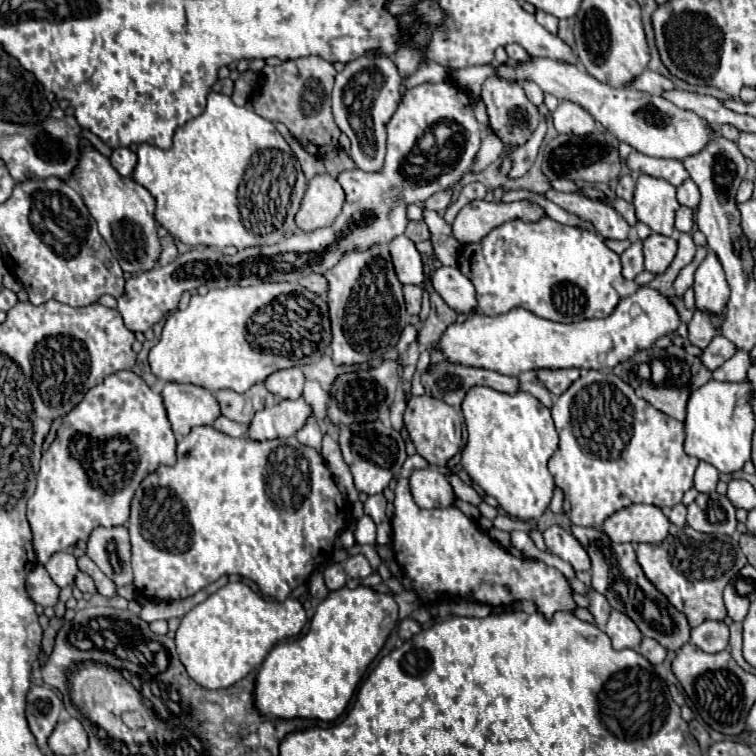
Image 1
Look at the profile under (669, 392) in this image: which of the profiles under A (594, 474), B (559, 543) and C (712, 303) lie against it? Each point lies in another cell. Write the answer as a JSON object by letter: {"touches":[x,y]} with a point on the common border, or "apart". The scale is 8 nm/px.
{"A":{"touches":[644,399]},"B":"apart","C":"apart"}

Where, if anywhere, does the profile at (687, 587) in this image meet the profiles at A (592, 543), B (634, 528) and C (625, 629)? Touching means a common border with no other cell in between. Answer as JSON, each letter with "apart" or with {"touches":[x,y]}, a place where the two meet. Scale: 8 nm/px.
{"A":{"touches":[658,590]},"B":{"touches":[652,543]},"C":"apart"}

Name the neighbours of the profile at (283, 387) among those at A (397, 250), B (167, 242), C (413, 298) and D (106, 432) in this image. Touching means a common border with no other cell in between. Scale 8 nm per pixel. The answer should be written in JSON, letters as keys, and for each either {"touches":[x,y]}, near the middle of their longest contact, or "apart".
{"A":"apart","B":"apart","C":"apart","D":"apart"}

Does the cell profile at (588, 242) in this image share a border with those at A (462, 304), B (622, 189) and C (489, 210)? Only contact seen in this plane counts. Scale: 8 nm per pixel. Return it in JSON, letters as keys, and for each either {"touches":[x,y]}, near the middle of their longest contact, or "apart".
{"A":{"touches":[470,282]},"B":"apart","C":{"touches":[502,224]}}

